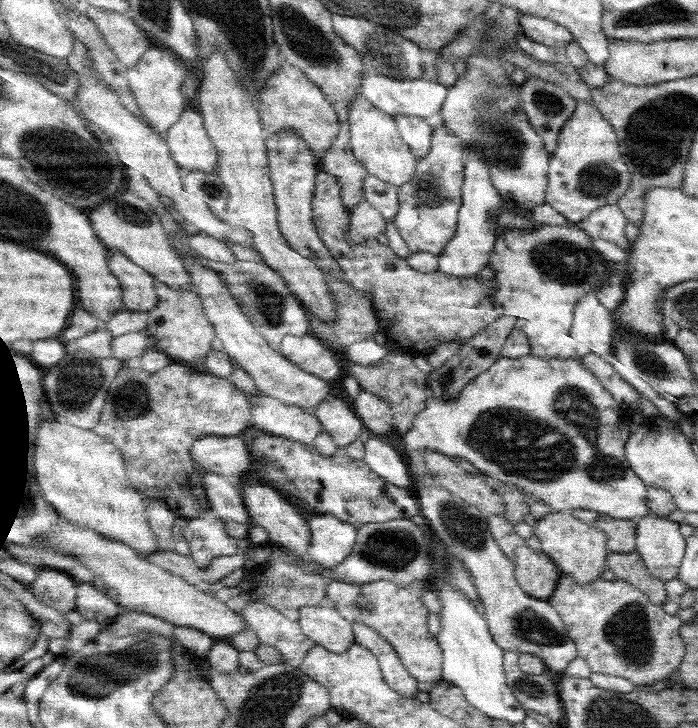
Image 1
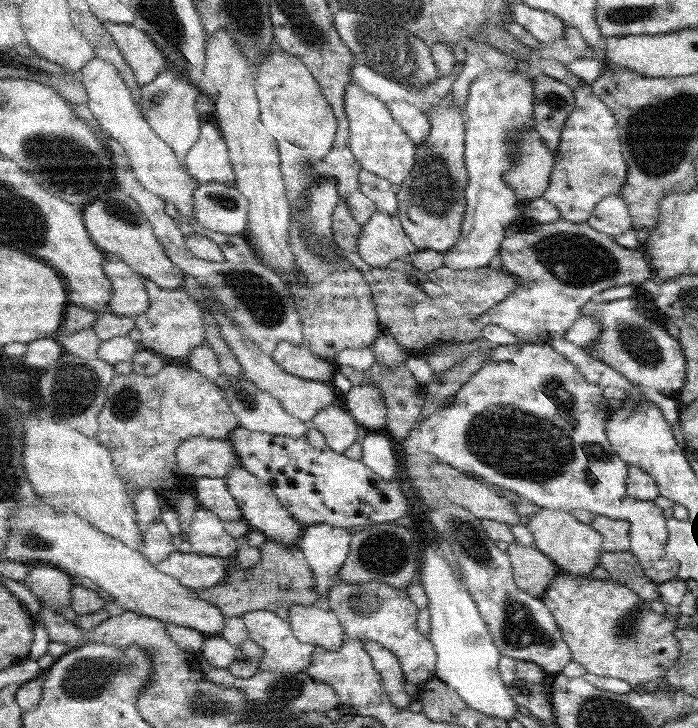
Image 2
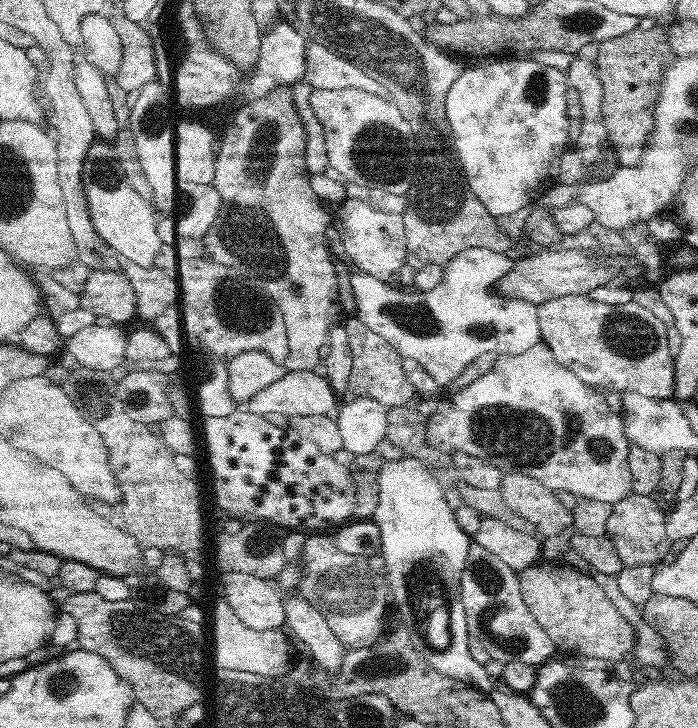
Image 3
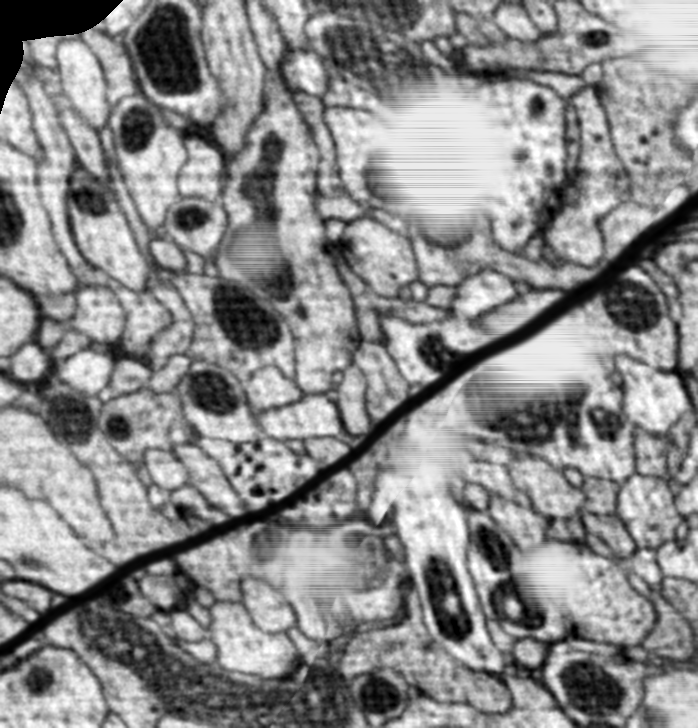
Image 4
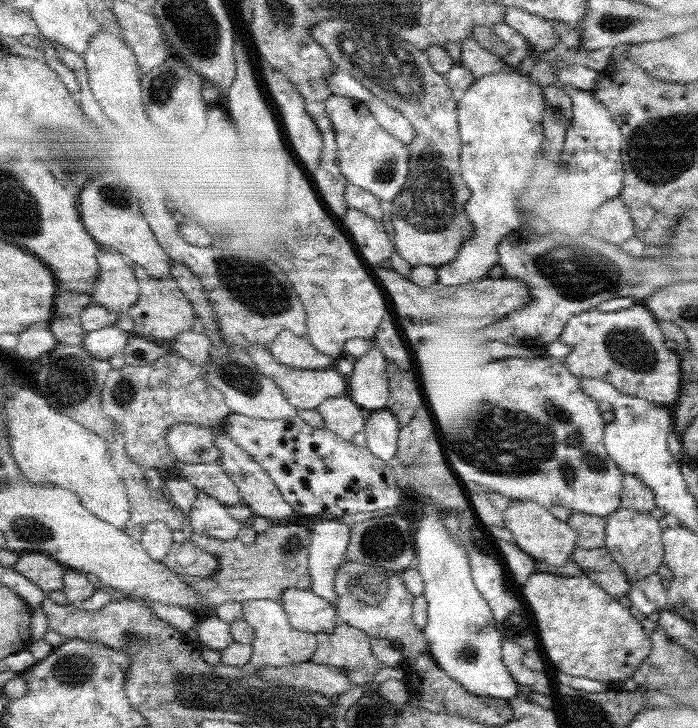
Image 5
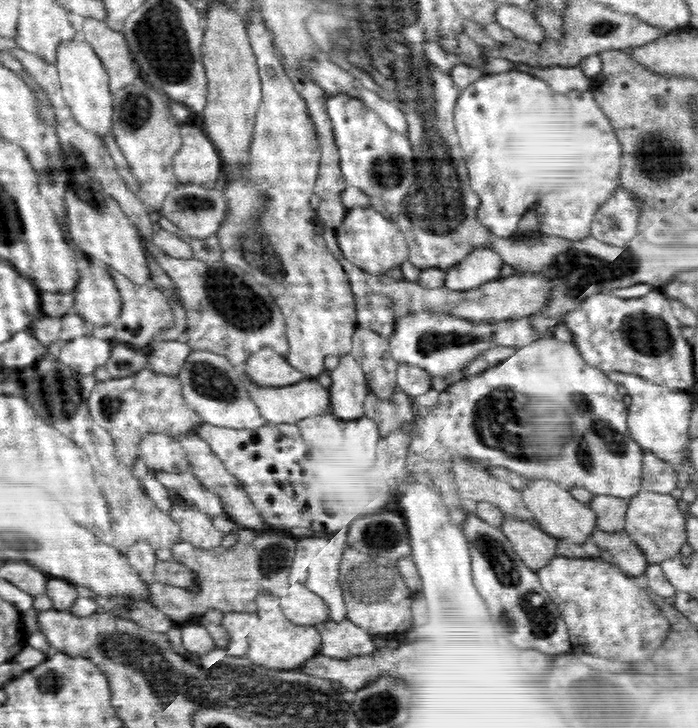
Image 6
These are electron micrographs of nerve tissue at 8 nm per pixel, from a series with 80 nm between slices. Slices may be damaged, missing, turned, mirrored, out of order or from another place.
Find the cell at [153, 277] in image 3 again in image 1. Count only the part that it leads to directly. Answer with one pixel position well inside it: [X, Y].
[179, 326]

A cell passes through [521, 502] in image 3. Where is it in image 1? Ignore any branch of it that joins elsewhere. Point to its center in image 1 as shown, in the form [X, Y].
[582, 550]

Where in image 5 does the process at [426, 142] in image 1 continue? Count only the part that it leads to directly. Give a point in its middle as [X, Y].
[391, 120]

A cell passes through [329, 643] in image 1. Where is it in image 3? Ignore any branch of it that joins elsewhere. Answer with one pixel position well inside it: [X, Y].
[258, 603]

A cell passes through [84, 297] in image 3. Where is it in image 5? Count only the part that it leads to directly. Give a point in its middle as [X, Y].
[118, 289]

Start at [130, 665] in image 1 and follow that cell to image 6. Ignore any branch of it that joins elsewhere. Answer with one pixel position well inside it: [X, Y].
[60, 717]

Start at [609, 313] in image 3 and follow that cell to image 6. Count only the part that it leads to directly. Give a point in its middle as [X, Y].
[642, 337]

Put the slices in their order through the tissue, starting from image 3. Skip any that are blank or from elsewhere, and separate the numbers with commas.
3, 4, 6, 5, 2, 1

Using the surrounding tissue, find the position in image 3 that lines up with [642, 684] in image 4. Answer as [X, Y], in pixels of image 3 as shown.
[632, 703]

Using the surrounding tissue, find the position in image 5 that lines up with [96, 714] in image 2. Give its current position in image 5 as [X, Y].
[91, 705]

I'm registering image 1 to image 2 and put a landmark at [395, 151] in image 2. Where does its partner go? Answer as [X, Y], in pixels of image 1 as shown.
[391, 154]

